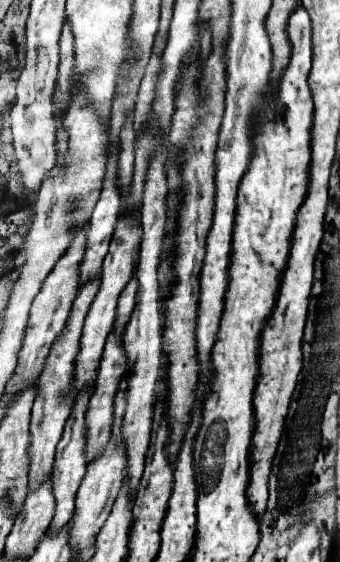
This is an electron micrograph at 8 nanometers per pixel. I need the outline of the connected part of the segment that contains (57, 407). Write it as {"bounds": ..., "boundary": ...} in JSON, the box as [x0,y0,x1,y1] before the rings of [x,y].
{"bounds":[28,280,100,490],"boundary":[[[92,280],[88,284],[84,284],[72,304],[70,310],[70,318],[66,322],[64,332],[56,338],[56,342],[52,344],[50,356],[46,360],[46,366],[38,378],[38,394],[36,394],[36,402],[32,408],[32,424],[30,424],[30,448],[28,448],[28,456],[30,456],[30,464],[28,464],[28,488],[36,490],[42,482],[48,480],[48,474],[52,472],[54,466],[54,452],[56,452],[56,444],[62,438],[62,430],[64,424],[72,412],[70,400],[66,398],[70,388],[72,388],[72,370],[74,370],[74,358],[78,354],[80,348],[80,334],[82,334],[82,324],[84,318],[88,314],[88,308],[92,304],[92,298],[96,296],[100,280]]]}

